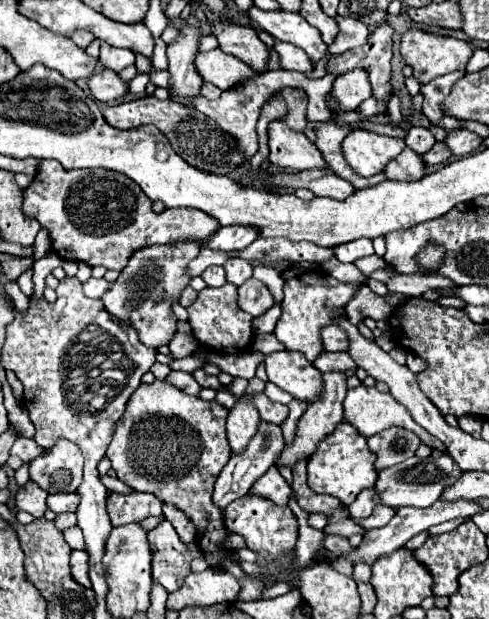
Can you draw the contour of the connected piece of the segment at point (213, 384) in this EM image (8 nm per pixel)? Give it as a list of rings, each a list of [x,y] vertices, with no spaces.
[[[196,369],[196,371],[194,371],[194,379],[196,379],[202,387],[208,387],[208,389],[214,389],[214,391],[218,391],[218,389],[222,387],[222,383],[218,381],[218,377],[206,375],[204,369]]]

